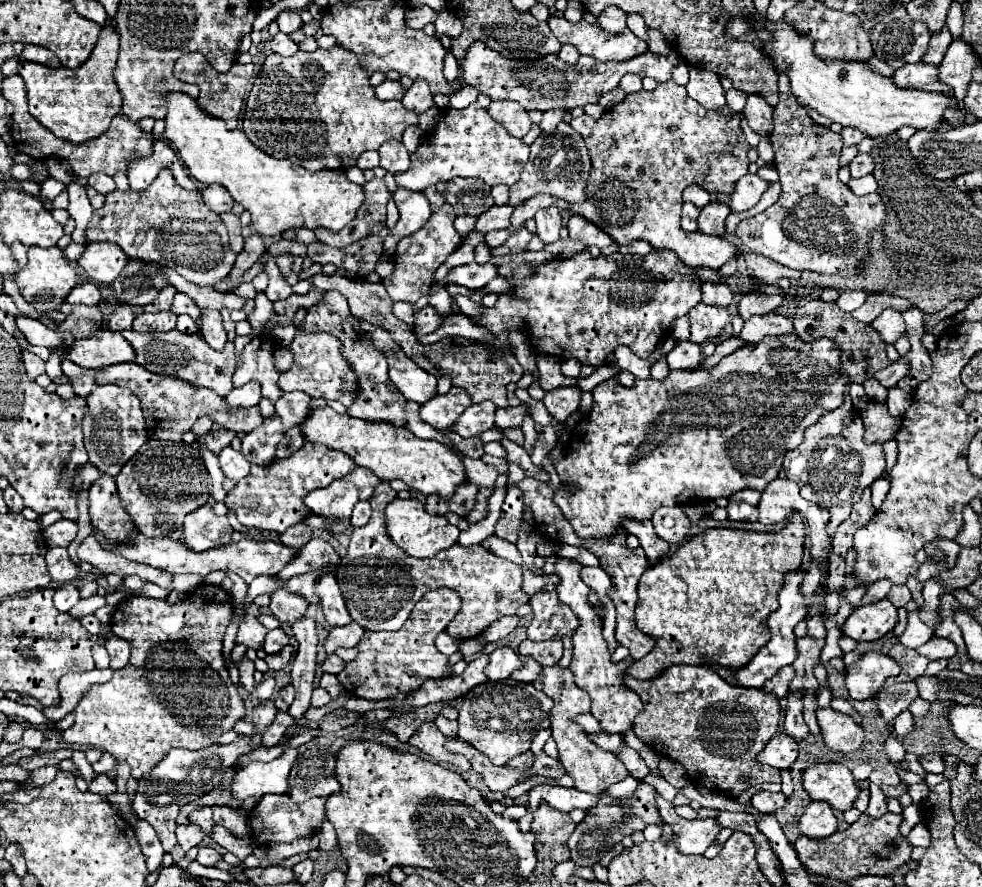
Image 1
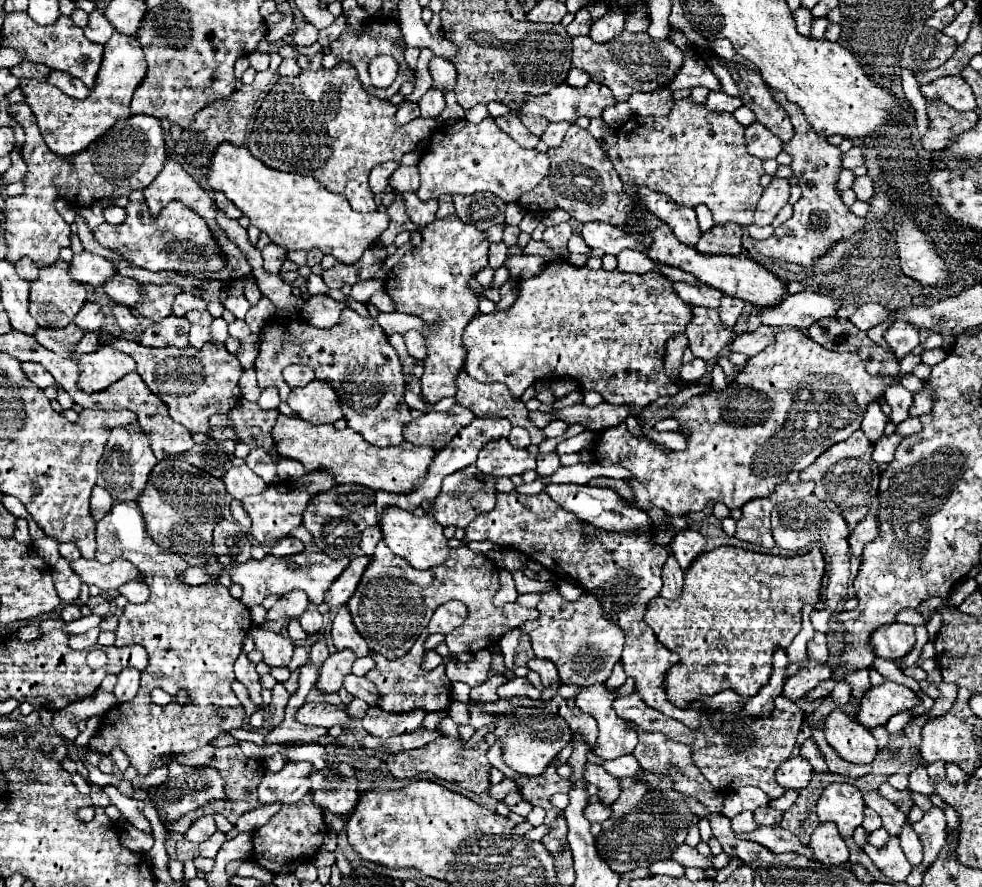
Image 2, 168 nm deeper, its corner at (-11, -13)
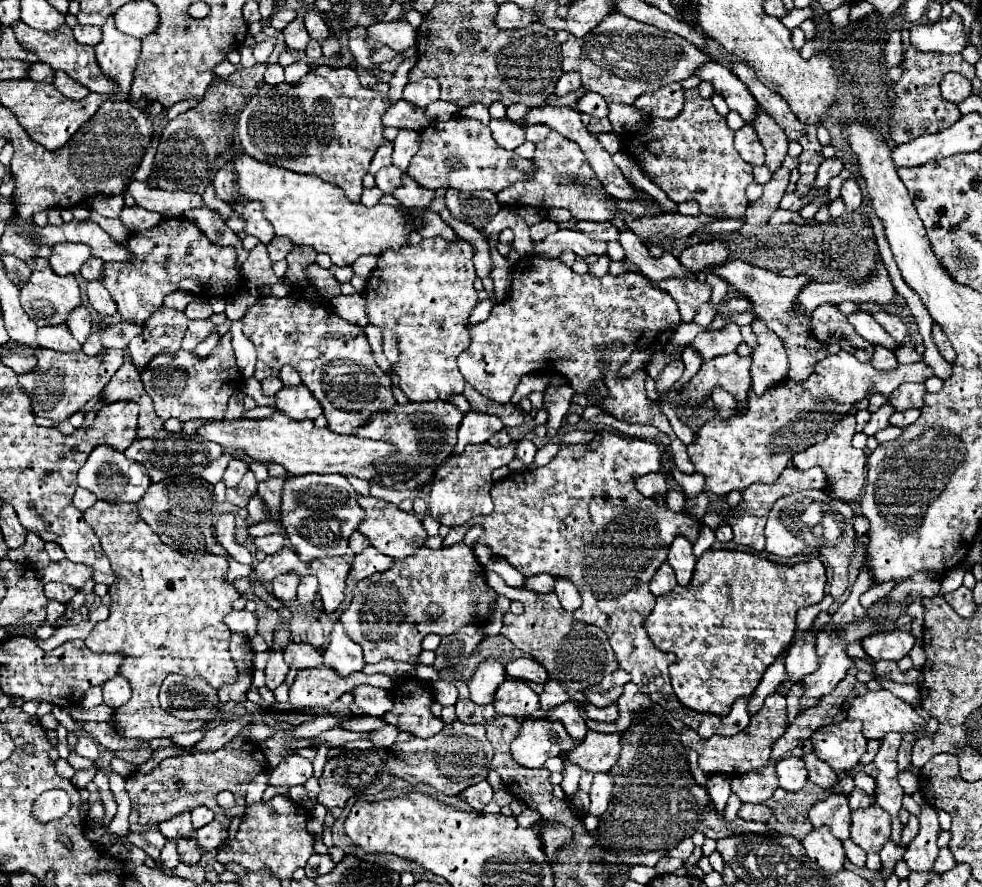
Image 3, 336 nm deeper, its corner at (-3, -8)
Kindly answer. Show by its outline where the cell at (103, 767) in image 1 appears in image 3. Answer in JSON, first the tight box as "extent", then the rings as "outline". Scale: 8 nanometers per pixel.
{"extent":[75,734,99,760],"outline":[[[83,734],[83,736],[79,736],[79,742],[77,742],[77,746],[75,746],[75,752],[81,754],[81,756],[85,756],[85,758],[97,760],[97,756],[99,756],[99,746],[97,746],[97,742],[95,742],[89,734]]]}

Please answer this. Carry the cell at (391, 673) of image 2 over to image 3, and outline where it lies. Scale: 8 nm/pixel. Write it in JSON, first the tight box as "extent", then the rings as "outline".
{"extent":[383,678,445,738],"outline":[[[411,678],[401,680],[393,690],[393,710],[383,718],[389,724],[399,726],[415,734],[417,738],[431,738],[443,730],[445,722],[431,714],[431,704],[435,702],[435,690],[429,682]]]}

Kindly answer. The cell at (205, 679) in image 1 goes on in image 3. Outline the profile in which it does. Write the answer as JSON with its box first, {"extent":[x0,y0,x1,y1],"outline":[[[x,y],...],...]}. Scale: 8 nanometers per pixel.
{"extent":[85,500,239,742],"outline":[[[97,500],[95,506],[91,506],[85,514],[87,524],[95,530],[101,548],[105,556],[111,562],[111,568],[115,570],[117,578],[121,582],[115,582],[109,588],[109,596],[113,604],[109,606],[109,618],[105,622],[99,622],[91,636],[85,640],[89,650],[97,653],[125,652],[129,660],[125,666],[121,666],[119,674],[125,676],[133,688],[131,700],[117,708],[113,712],[113,728],[123,738],[137,738],[143,742],[149,742],[153,738],[173,738],[173,734],[179,732],[191,732],[199,728],[213,728],[215,720],[179,720],[171,716],[169,712],[161,710],[157,694],[161,682],[169,674],[183,674],[189,678],[203,678],[207,680],[215,690],[223,688],[225,684],[233,684],[237,680],[237,668],[233,666],[233,660],[229,658],[229,638],[231,630],[223,622],[227,612],[233,610],[233,602],[239,598],[239,594],[225,582],[227,574],[227,558],[205,554],[201,558],[189,558],[181,552],[173,550],[171,546],[163,544],[161,538],[139,518],[135,504],[109,504],[103,500]]]}

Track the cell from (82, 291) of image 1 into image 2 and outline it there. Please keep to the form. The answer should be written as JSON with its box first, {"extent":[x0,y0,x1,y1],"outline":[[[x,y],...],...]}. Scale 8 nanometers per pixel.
{"extent":[73,303,103,333],"outline":[[[85,303],[81,307],[81,311],[77,313],[77,317],[73,319],[73,323],[77,327],[81,327],[81,331],[85,331],[85,333],[99,331],[101,323],[103,323],[103,311],[97,303]]]}

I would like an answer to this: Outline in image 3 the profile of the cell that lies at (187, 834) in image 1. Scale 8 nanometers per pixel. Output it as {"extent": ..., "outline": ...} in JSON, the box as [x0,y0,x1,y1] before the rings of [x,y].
{"extent":[197,820,227,850],"outline":[[[217,820],[197,830],[197,844],[203,850],[215,850],[225,838],[227,838],[227,830]]]}

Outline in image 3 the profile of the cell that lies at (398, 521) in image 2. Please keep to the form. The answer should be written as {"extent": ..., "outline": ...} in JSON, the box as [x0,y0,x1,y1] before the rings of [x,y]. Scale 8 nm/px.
{"extent":[357,496,427,560],"outline":[[[361,496],[357,502],[361,502],[361,508],[365,510],[365,522],[361,522],[361,526],[357,528],[363,536],[367,536],[371,540],[371,544],[391,556],[391,558],[397,558],[397,560],[405,560],[409,556],[413,556],[419,548],[425,546],[425,540],[427,540],[427,532],[423,528],[423,522],[411,514],[411,512],[403,512],[399,510],[395,504],[391,502],[385,502],[385,500],[379,500],[379,498],[373,498],[373,496]]]}

